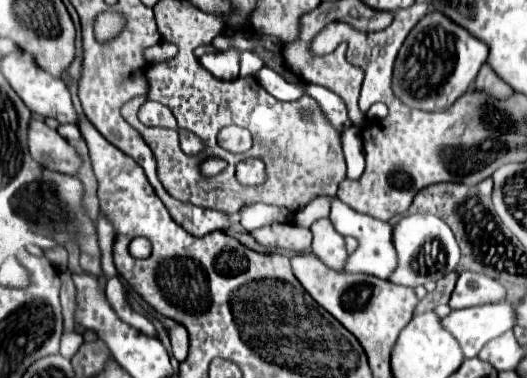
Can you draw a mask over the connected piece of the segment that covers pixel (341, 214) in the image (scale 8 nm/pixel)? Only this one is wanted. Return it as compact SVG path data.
M335 200L331 204L331 216L329 218L331 218L331 222L339 234L349 234L349 236L355 236L359 240L359 248L351 254L345 272L363 272L363 274L379 276L383 280L387 280L393 274L393 270L397 268L397 250L393 246L391 224L379 222L375 218L367 218L365 214L355 212L347 204L343 204L341 200Z

